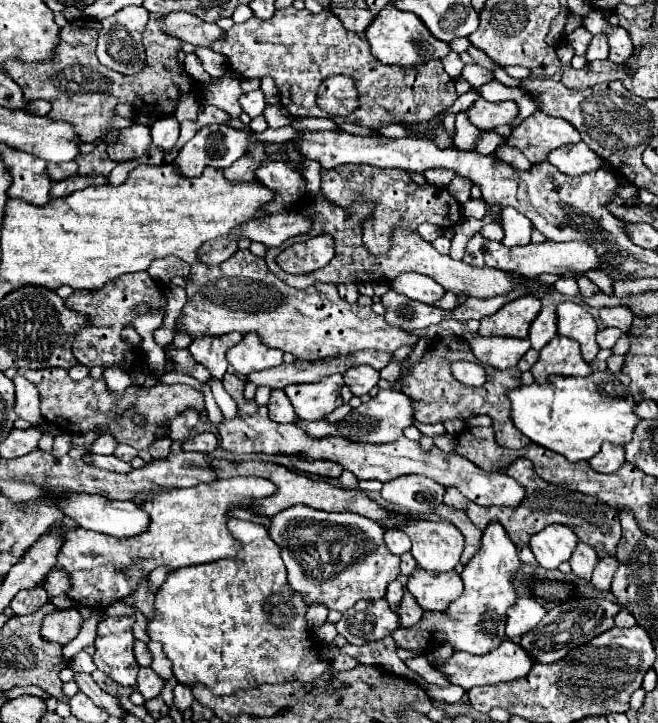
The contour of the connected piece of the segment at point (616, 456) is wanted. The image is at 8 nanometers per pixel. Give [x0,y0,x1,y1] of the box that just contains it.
[589,443,625,473]

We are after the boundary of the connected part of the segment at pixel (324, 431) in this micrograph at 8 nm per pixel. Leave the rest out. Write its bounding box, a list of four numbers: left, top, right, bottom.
[295,421,339,437]

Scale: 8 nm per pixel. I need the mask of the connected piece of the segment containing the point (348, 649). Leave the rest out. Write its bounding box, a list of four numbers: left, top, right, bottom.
[341,639,417,679]

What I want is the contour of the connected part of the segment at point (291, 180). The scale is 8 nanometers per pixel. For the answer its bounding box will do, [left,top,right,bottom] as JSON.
[255,141,305,213]

